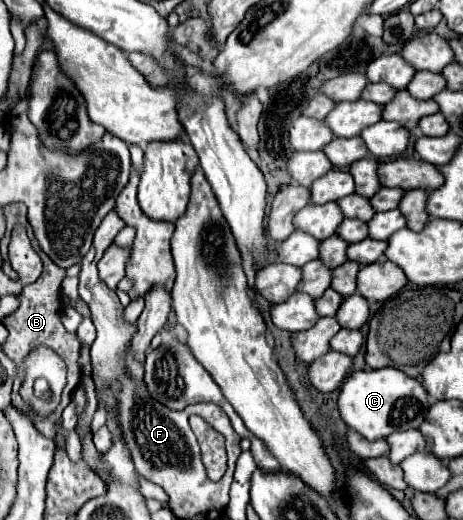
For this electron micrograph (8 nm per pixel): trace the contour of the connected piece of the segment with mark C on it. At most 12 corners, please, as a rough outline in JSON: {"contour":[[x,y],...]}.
{"contour":[[402,370],[344,380],[342,420],[368,440],[426,420],[430,396]]}

